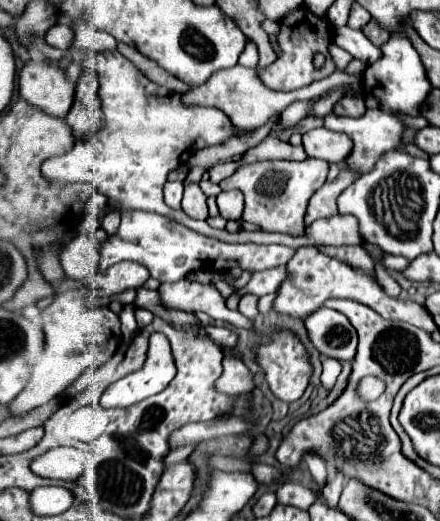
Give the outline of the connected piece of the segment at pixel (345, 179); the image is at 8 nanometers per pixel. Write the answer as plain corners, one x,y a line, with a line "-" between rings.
347,160
341,164
341,170
339,170
339,176
333,180
333,182
325,182
315,194
313,198
309,200
309,208
307,208
307,214
305,214
305,226
311,226
315,220
319,218
329,218
333,214
337,214
337,206
335,206
335,200
337,196
357,178
361,176
359,172
351,170
347,166

